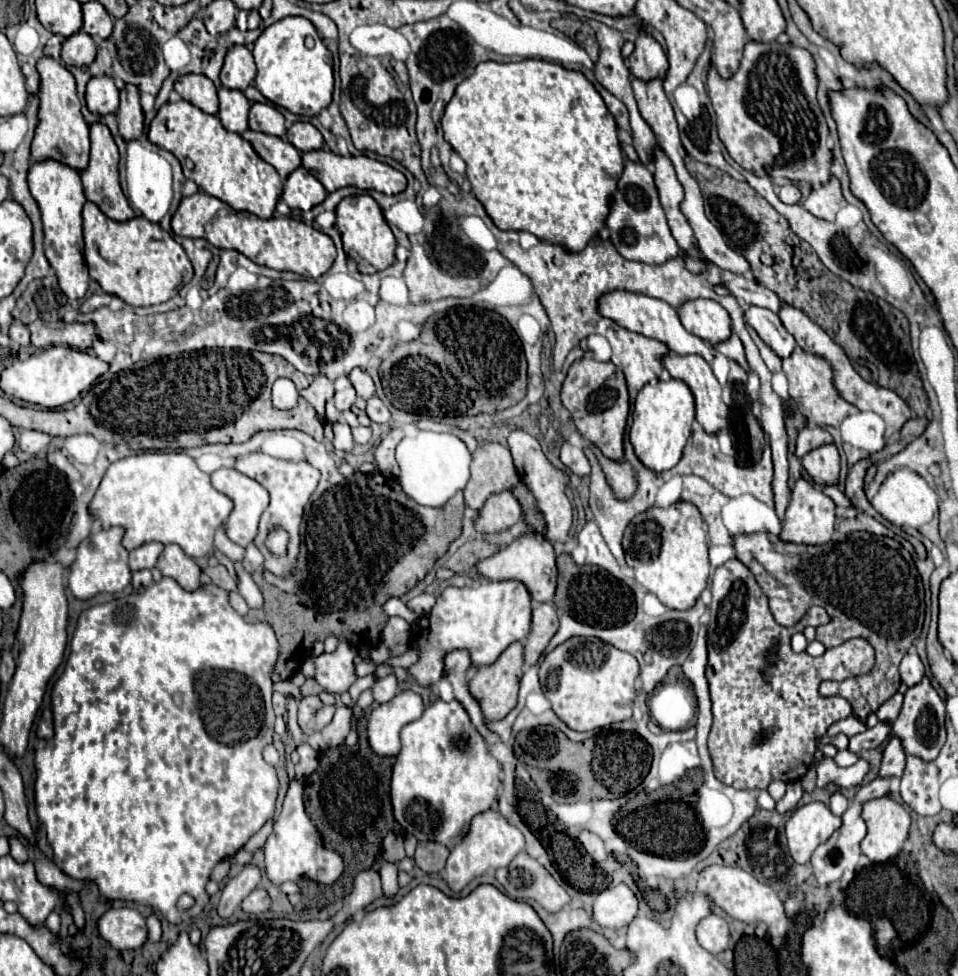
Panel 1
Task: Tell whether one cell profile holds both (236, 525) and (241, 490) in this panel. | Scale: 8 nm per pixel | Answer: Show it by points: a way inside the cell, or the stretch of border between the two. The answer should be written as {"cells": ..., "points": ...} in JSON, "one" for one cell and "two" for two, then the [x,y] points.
{"cells":"one","points":[[240,508]]}

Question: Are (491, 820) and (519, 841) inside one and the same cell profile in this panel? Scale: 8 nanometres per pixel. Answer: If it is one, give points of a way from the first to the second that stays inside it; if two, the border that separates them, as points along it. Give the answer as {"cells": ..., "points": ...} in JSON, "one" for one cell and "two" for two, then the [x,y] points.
{"cells":"one","points":[[506,830]]}

